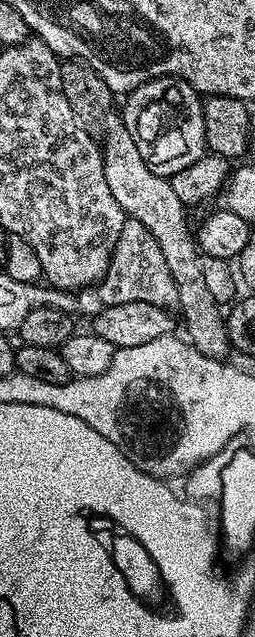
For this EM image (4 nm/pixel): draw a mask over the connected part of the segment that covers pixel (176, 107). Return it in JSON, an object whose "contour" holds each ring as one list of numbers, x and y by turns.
{"contour":[[176,76,153,78,124,99,123,119,127,131,151,172,170,179,183,172,183,168,191,168,191,164,206,154,202,101,202,95,193,90,191,84]]}

